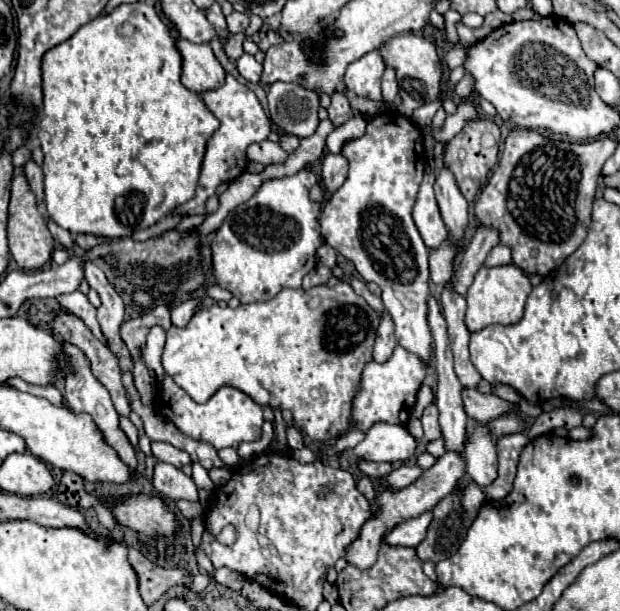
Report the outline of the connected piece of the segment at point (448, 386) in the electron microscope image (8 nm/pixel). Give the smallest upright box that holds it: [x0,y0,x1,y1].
[428,297,468,451]

